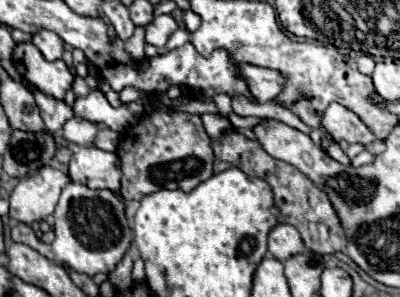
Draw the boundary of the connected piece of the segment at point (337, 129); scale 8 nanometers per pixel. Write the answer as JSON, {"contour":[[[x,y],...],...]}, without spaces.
{"contour":[[[332,103],[326,111],[324,111],[324,127],[326,131],[336,139],[346,139],[348,143],[360,143],[360,145],[368,145],[372,143],[376,137],[372,133],[372,129],[350,109],[346,109],[340,103]]]}

